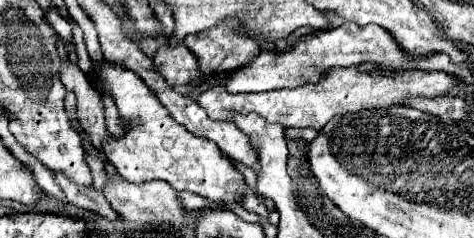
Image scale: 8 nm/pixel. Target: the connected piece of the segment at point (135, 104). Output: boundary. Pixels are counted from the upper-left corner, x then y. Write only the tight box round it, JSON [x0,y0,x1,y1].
[93,62,245,204]

